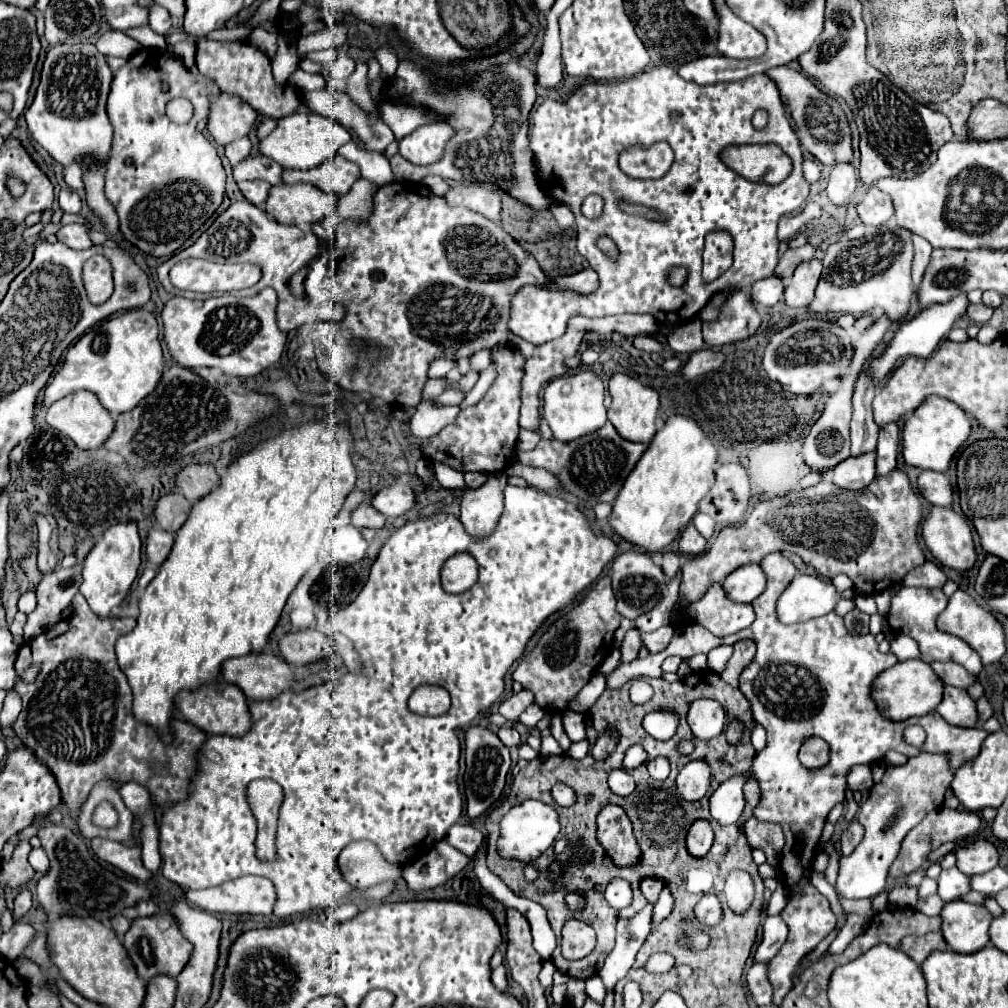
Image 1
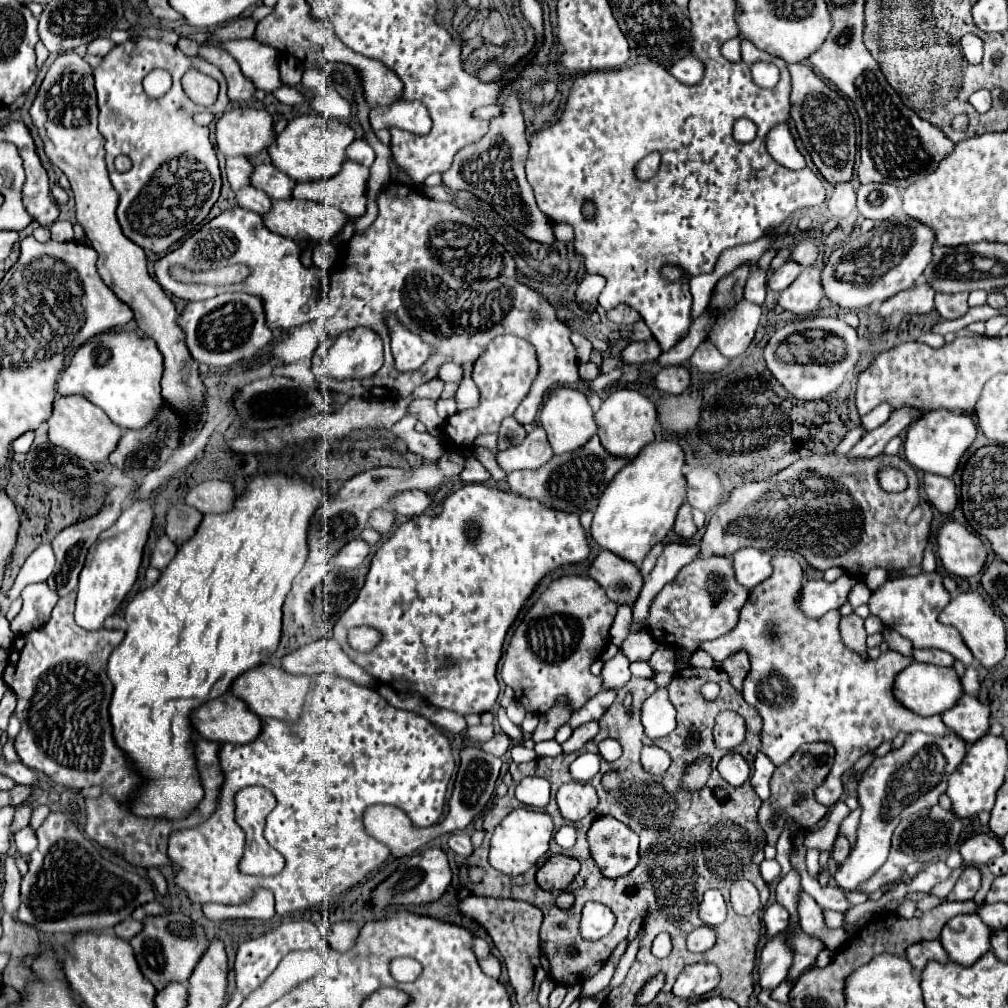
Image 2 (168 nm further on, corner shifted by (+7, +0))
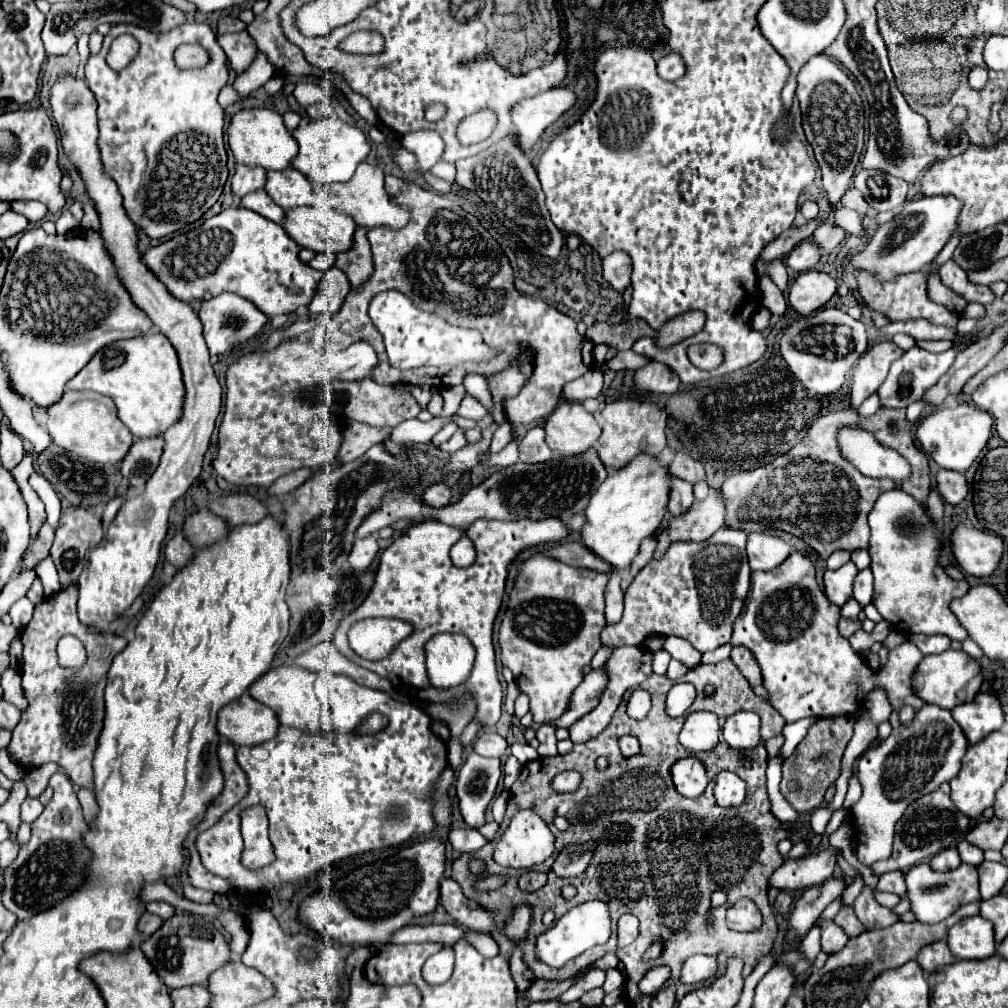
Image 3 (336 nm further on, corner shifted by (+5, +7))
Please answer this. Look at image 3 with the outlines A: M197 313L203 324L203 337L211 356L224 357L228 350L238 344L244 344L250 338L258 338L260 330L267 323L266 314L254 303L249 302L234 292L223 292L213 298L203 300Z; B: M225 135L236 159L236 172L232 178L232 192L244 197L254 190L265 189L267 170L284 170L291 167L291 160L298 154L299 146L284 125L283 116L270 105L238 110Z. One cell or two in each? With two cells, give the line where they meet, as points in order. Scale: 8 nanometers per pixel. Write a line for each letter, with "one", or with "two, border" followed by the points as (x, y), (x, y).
A: one
B: two, border (236, 163), (260, 165), (266, 171)

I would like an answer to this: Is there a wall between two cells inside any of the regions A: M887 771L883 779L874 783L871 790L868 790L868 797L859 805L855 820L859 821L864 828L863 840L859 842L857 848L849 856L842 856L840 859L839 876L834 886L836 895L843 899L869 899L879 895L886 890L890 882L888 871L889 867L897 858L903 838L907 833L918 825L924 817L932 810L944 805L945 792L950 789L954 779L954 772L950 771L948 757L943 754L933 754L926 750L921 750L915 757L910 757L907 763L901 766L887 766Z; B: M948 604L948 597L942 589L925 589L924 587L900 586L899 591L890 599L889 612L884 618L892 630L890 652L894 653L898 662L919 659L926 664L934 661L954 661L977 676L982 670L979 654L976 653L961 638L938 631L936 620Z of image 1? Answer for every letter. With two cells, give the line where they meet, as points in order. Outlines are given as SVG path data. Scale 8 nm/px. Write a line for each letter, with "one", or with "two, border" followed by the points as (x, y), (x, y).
A: one
B: two, border (893, 636), (906, 635), (912, 639), (918, 647), (918, 658)

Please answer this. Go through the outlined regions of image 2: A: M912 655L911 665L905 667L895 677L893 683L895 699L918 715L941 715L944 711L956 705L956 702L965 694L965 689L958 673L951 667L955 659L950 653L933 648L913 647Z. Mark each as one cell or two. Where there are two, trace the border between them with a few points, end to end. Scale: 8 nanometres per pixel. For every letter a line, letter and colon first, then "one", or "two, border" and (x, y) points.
A: two, border (913, 660), (932, 664), (951, 667)

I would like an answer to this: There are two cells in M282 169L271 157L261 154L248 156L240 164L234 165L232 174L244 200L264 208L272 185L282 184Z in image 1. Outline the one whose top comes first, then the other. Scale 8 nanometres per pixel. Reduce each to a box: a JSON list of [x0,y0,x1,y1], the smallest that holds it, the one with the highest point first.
[[233,155,282,184],[236,180,272,208]]

